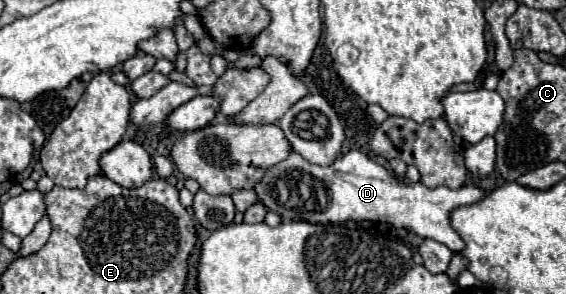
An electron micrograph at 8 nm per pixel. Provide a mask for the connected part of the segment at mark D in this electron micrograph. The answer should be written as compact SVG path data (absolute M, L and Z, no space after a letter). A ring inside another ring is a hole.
M290 149L288 157L282 163L268 167L264 171L262 179L252 187L252 191L256 193L258 201L262 205L266 205L266 209L278 213L282 217L282 221L308 221L308 223L342 223L342 221L366 221L366 219L368 221L382 221L382 223L394 225L396 229L402 229L402 227L410 229L424 239L434 239L434 241L446 245L452 253L460 253L466 245L464 245L462 237L458 235L458 231L452 227L450 213L458 207L480 203L490 193L490 191L486 191L482 187L474 187L474 185L464 185L464 187L452 191L452 189L442 187L442 185L436 189L430 189L420 181L418 183L406 183L404 179L396 177L386 167L382 167L380 163L370 159L366 153L356 151L356 149L352 149L348 153L340 153L336 157L336 161L332 165L326 165L326 167L308 163L300 153Z

